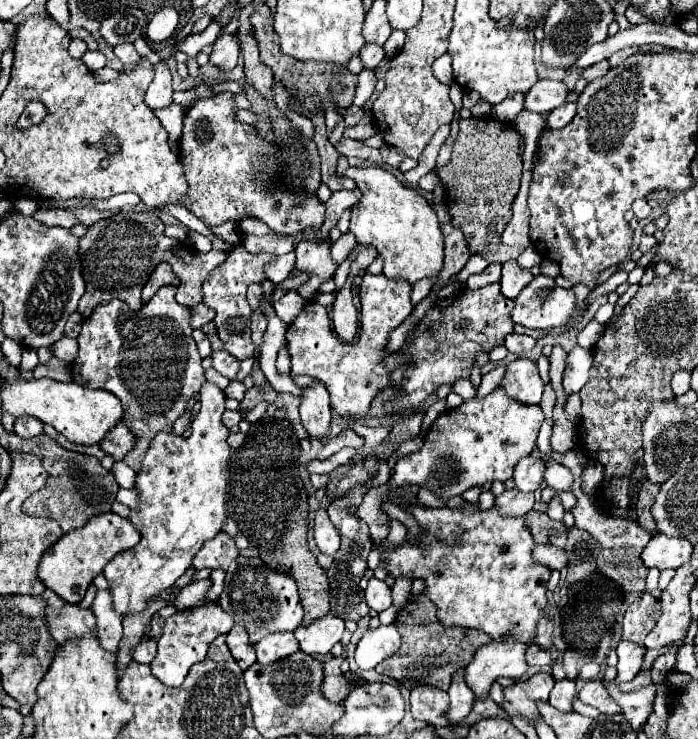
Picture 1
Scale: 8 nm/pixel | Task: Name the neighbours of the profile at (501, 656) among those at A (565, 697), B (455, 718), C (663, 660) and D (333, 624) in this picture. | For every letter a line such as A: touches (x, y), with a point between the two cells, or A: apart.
A: apart
B: touches (468, 684)
C: apart
D: apart

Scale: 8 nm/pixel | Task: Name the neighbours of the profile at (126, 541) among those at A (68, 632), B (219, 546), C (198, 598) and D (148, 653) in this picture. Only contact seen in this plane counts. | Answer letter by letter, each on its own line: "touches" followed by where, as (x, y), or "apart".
A: touches (60, 596)
B: apart
C: apart
D: apart

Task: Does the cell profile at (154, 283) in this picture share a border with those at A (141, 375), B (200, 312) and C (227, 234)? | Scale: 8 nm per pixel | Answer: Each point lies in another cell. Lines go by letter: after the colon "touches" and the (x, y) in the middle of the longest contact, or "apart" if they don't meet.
A: touches (160, 288)
B: apart
C: apart

